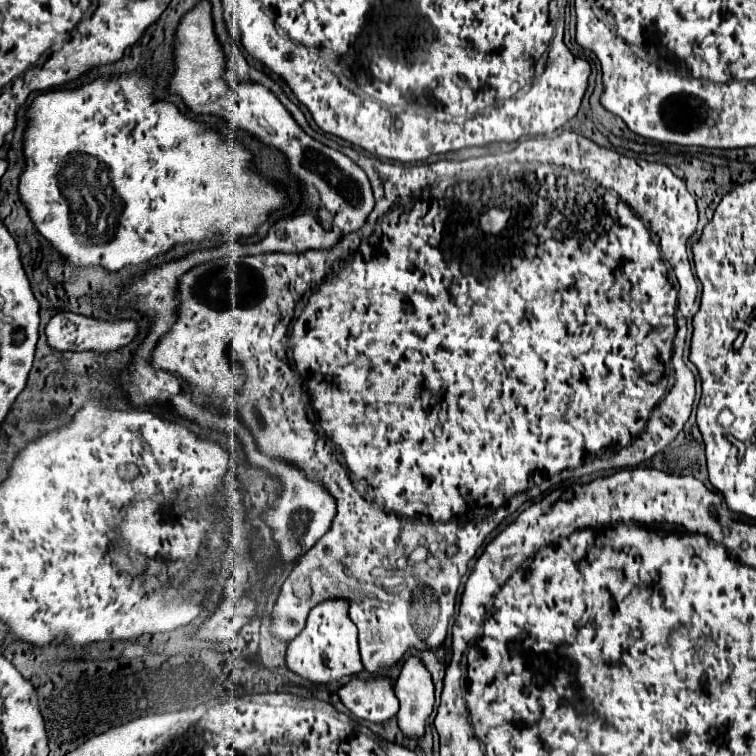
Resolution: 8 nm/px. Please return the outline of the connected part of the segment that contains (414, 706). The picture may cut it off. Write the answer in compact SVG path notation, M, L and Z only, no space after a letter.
M417 656L407 658L401 676L395 682L395 696L401 702L397 724L407 738L421 738L425 722L433 710L435 692L431 674L425 670Z

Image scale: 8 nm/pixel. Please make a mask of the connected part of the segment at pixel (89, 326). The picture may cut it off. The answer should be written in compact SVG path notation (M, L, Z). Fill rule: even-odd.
M57 312L49 324L45 326L45 334L47 334L47 344L55 350L97 350L97 352L109 352L109 350L117 350L119 346L125 346L133 340L133 336L137 334L137 324L133 320L95 320L95 318L87 318L81 314L73 314L73 312Z

